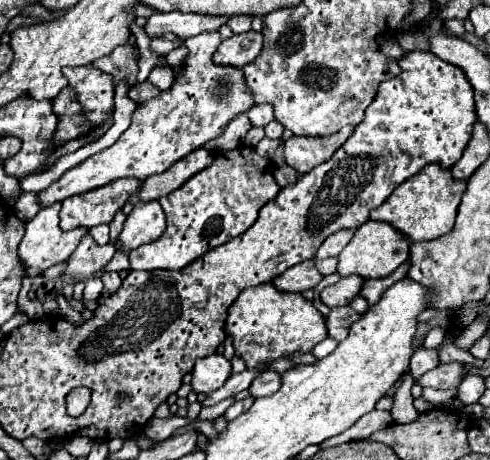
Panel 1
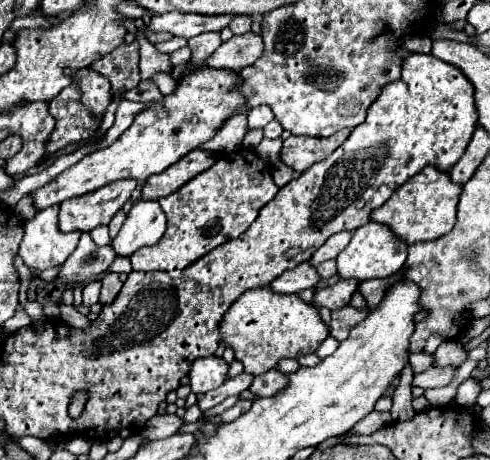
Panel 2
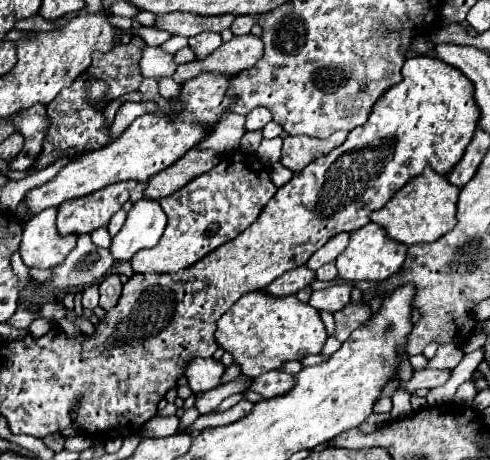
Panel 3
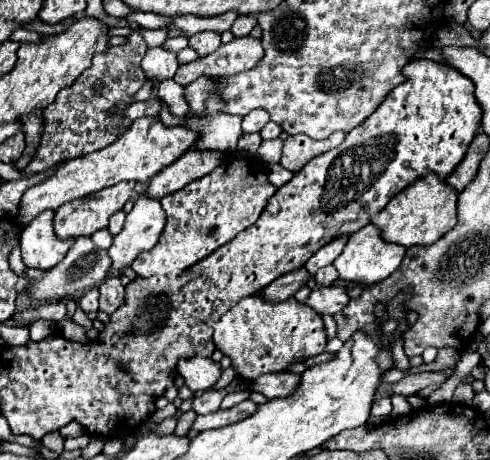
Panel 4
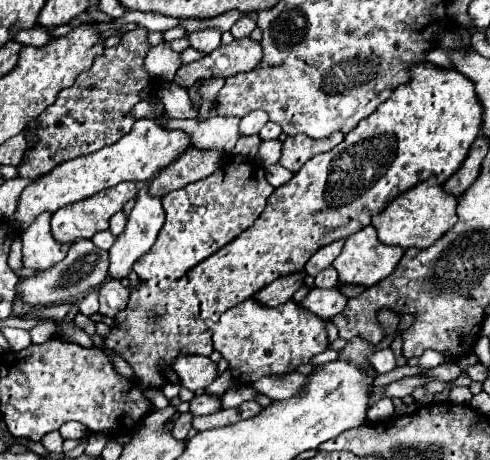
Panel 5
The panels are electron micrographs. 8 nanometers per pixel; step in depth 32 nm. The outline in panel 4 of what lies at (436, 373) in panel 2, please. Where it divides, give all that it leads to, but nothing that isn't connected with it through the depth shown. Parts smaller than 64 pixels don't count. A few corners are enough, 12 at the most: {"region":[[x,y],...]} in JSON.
{"region":[[416,372],[396,382],[392,392],[410,396],[444,384],[442,372]]}

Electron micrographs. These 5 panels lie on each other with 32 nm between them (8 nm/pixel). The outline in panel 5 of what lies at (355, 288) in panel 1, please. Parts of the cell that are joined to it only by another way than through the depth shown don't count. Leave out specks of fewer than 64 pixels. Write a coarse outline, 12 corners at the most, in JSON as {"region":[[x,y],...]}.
{"region":[[312,288],[300,302],[320,318],[344,310],[340,288]]}

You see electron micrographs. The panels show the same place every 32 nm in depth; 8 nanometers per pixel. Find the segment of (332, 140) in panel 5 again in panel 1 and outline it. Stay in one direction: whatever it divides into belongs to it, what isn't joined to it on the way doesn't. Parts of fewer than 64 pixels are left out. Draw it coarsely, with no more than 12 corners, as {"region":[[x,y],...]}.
{"region":[[354,126],[330,136],[292,136],[286,164],[304,176],[330,160]]}

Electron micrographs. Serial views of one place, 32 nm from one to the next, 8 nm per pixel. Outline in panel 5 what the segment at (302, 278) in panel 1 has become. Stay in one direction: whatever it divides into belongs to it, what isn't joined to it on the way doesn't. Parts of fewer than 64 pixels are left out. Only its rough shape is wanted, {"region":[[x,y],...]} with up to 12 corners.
{"region":[[304,272],[282,276],[254,298],[278,306],[304,286]]}

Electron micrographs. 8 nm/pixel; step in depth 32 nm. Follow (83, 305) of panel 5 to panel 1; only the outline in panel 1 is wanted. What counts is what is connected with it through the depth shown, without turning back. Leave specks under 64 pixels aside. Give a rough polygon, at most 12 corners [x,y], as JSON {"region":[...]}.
{"region":[[98,276],[86,280],[84,298],[96,300],[102,292]]}

